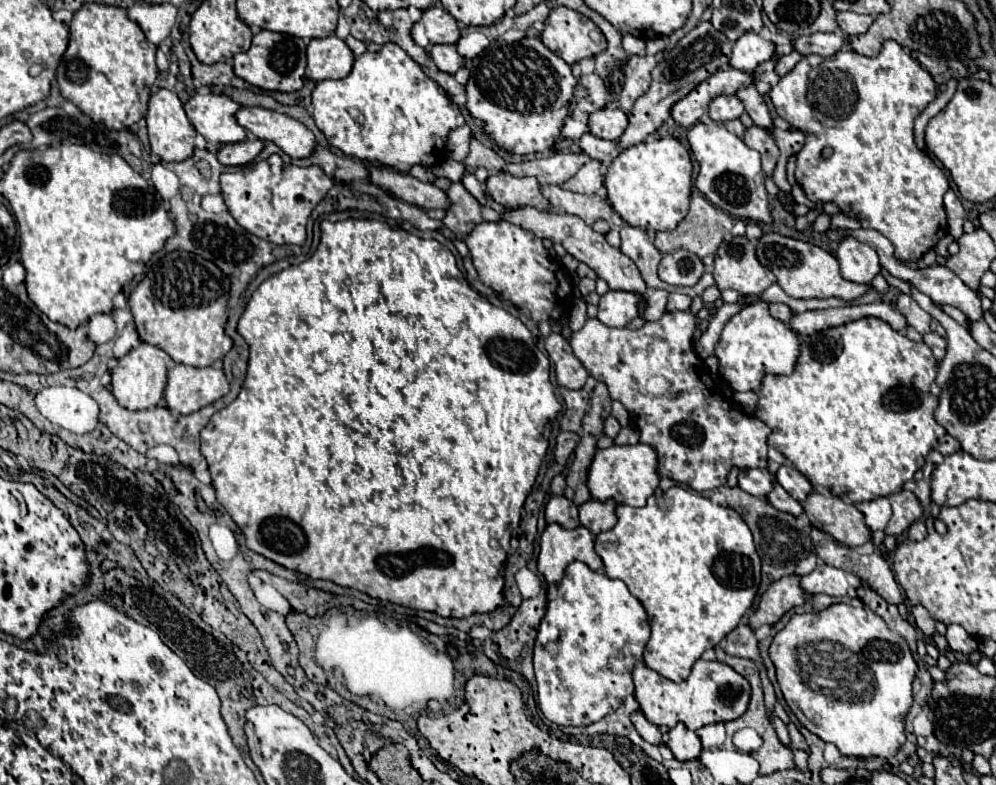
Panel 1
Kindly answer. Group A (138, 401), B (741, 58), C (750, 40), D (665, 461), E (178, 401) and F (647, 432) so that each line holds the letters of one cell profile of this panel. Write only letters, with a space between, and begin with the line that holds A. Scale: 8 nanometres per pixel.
A
B C
D F
E

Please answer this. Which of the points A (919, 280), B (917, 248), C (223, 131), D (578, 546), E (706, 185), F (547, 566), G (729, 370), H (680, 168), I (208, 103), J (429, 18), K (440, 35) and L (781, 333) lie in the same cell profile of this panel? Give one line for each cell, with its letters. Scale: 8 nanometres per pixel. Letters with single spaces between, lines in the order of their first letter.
A
B
C I
D F
E
G L
H
J K

